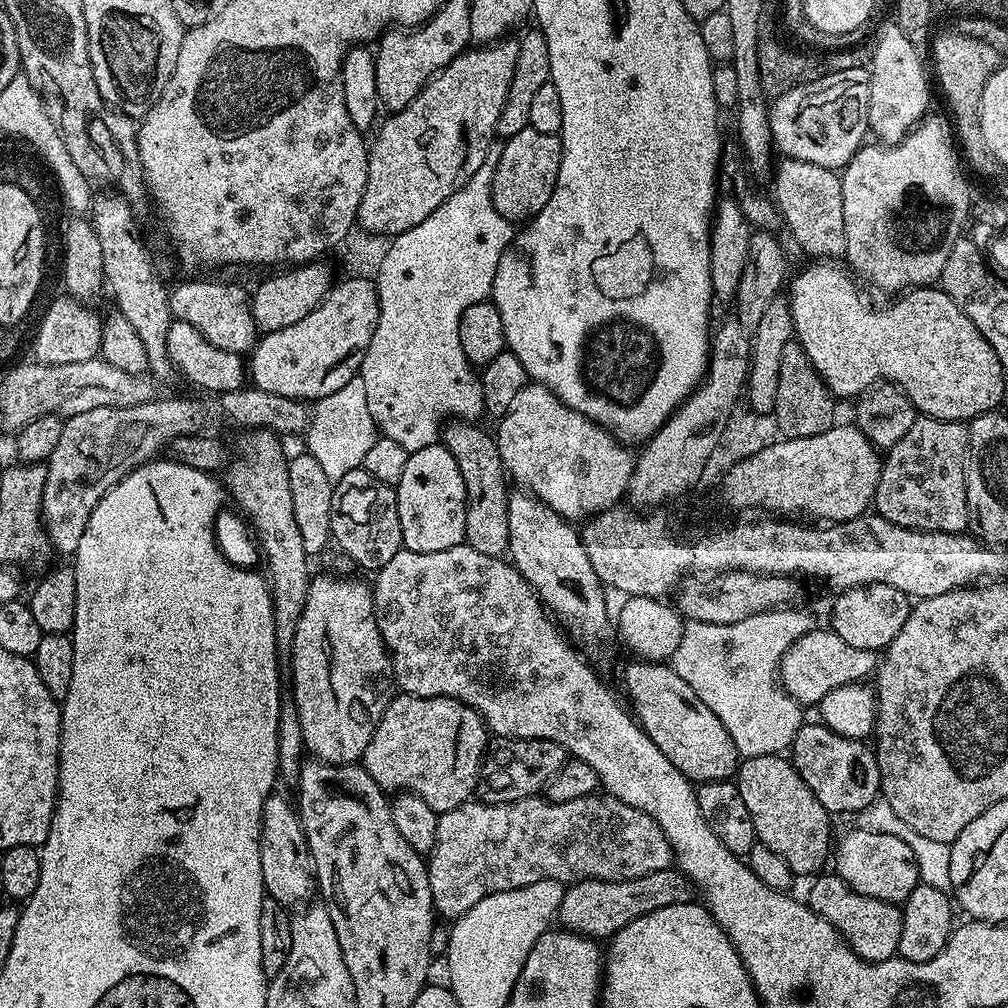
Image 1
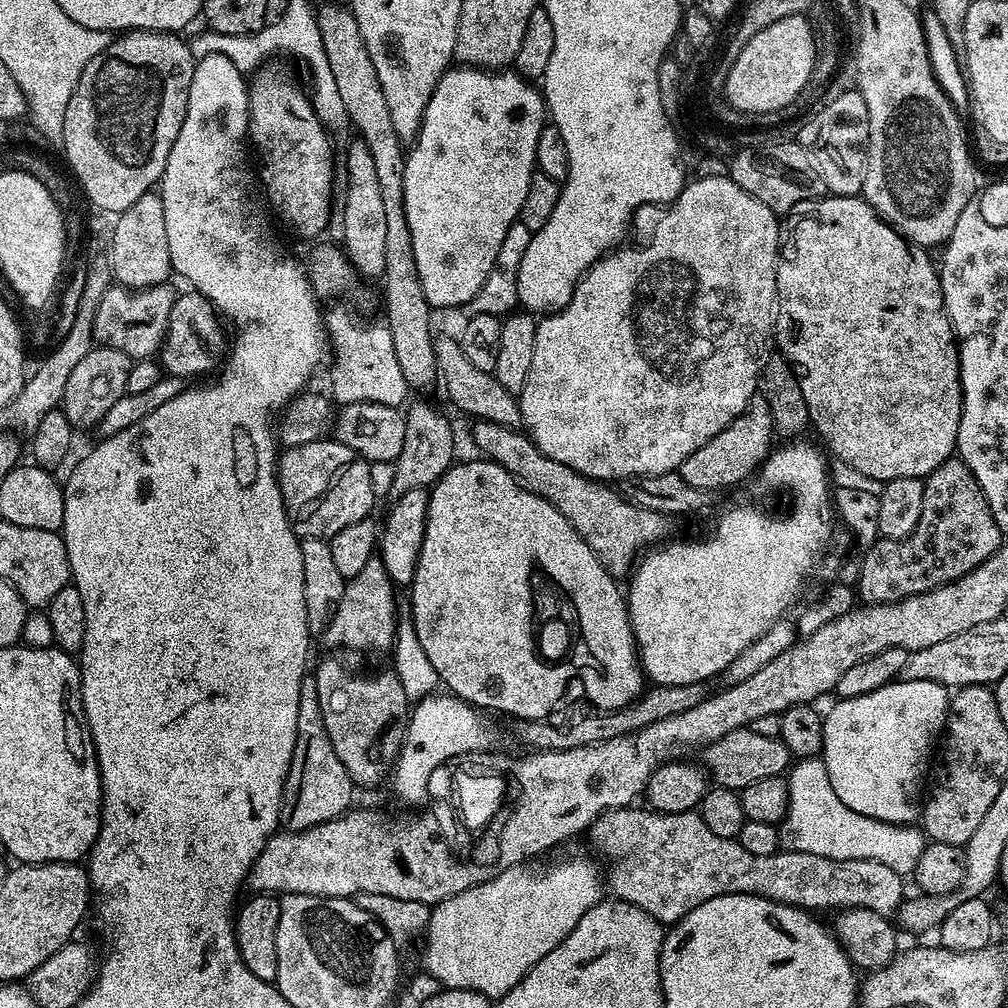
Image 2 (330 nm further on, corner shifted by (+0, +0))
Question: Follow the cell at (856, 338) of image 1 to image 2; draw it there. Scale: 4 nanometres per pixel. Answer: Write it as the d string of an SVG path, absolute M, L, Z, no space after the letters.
M825 195L823 198L807 200L802 202L794 209L795 215L800 215L792 224L792 233L787 233L786 239L780 245L780 263L776 265L776 327L774 329L774 344L778 349L779 355L783 356L793 369L798 373L800 389L802 390L802 398L806 398L806 406L808 407L808 418L811 427L816 428L818 435L824 439L823 447L829 453L833 452L838 459L844 464L849 464L856 472L861 472L868 480L880 480L879 482L887 482L894 478L926 478L935 468L942 466L942 462L953 459L956 452L956 439L958 438L958 422L962 418L962 406L964 405L964 395L962 394L962 386L960 385L960 349L954 339L952 331L952 320L944 312L944 299L942 298L942 290L940 289L940 277L938 275L937 265L932 264L932 260L927 251L922 248L913 247L903 236L899 236L885 220L881 220L876 212L865 200L860 196L833 196Z

